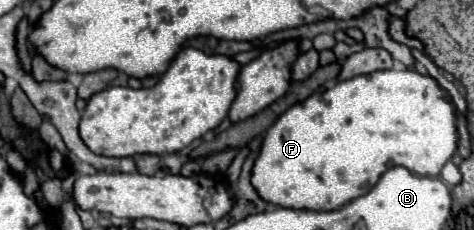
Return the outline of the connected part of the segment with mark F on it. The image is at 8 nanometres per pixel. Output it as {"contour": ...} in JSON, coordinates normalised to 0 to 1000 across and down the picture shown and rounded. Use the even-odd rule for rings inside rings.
{"contour":[[[819,300],[819,309],[793,309],[793,317],[781,317],[781,326],[755,326],[755,335],[743,335],[734,352],[722,352],[722,361],[709,361],[700,387],[684,396],[684,404],[662,404],[654,413],[650,430],[641,430],[637,448],[624,448],[616,465],[608,465],[586,517],[582,535],[561,570],[557,587],[557,613],[553,613],[553,639],[549,639],[549,665],[536,700],[536,726],[532,726],[532,752],[527,752],[527,787],[532,787],[532,813],[540,822],[540,839],[574,883],[574,891],[591,891],[591,900],[608,900],[608,909],[654,909],[654,917],[700,917],[700,909],[717,909],[722,891],[738,883],[743,865],[759,857],[764,839],[776,839],[781,813],[797,787],[797,770],[823,735],[823,726],[857,726],[865,735],[865,752],[873,761],[924,761],[928,735],[937,726],[937,709],[958,674],[962,657],[962,622],[966,622],[966,578],[962,578],[962,500],[958,500],[958,448],[949,439],[945,404],[903,326],[886,326],[882,309],[873,300],[848,300],[848,309],[831,309],[831,300]]]}

